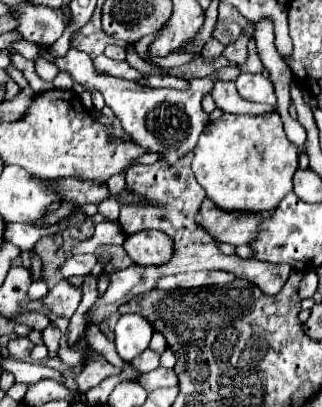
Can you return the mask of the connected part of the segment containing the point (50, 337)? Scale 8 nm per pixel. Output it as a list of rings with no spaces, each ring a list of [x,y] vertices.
[[[51,322],[48,327],[42,332],[42,337],[45,345],[49,349],[49,357],[52,358],[59,350],[59,341],[61,338],[61,331],[55,322]]]

